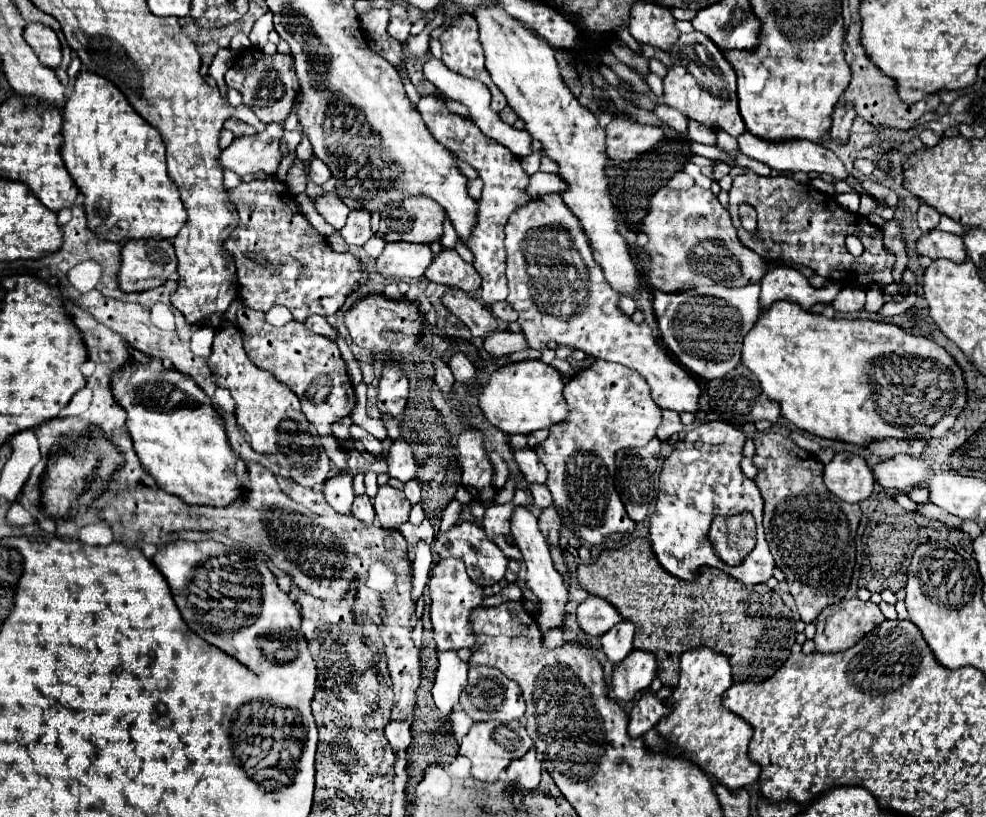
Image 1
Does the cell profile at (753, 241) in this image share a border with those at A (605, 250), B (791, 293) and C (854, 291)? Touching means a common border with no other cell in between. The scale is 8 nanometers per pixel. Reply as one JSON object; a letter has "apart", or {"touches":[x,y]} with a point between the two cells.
{"A":"apart","B":{"touches":[836,283]},"C":{"touches":[855,284]}}

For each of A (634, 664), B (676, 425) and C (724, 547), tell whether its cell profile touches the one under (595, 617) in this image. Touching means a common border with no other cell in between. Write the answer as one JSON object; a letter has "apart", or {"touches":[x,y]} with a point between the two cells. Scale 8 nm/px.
{"A":"apart","B":"apart","C":"apart"}

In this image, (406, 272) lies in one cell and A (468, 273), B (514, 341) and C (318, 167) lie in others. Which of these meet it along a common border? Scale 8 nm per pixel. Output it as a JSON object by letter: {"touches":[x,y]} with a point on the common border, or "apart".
{"A":{"touches":[428,266]},"B":"apart","C":"apart"}

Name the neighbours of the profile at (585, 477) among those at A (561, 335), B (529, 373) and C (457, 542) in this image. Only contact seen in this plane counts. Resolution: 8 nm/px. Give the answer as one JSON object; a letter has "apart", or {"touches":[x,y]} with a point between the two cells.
{"A":{"touches":[639,374]},"B":{"touches":[566,407]},"C":"apart"}

